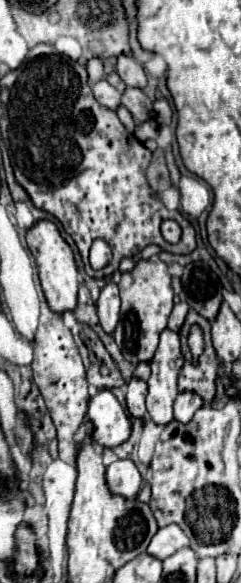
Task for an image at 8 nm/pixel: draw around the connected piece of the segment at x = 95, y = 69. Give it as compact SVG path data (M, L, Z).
M92 58L92 60L88 60L88 64L86 64L86 70L88 70L88 76L90 76L90 82L92 82L92 84L104 78L102 60L98 60L98 58Z

